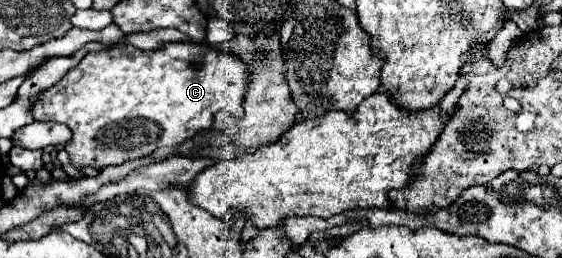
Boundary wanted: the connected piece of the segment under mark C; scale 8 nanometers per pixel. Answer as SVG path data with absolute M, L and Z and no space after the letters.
M170 42L150 52L134 46L112 46L102 52L88 52L56 86L44 90L32 104L32 116L34 120L64 122L72 130L72 138L66 144L72 164L76 168L90 166L102 170L110 164L142 158L162 146L178 146L190 140L196 132L210 130L218 110L228 108L230 114L240 118L246 84L246 66L232 54L208 50L204 42Z

